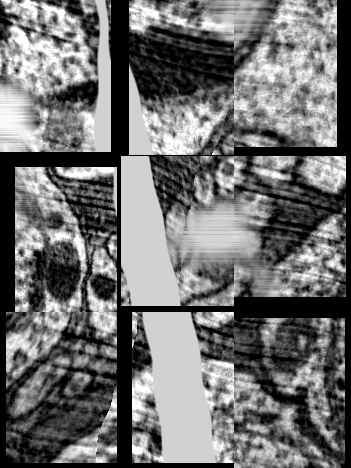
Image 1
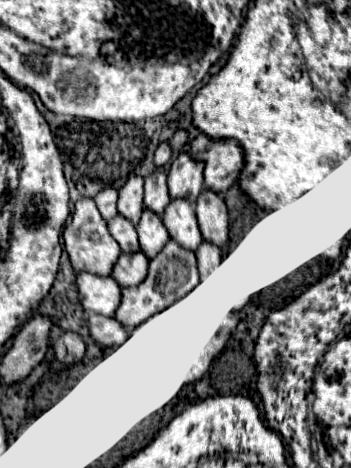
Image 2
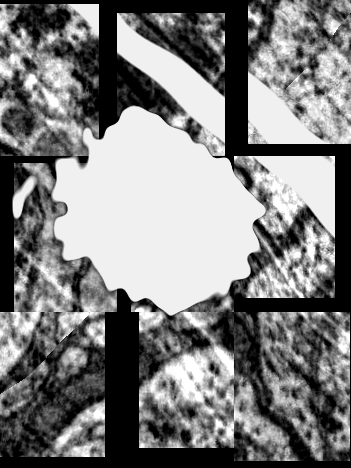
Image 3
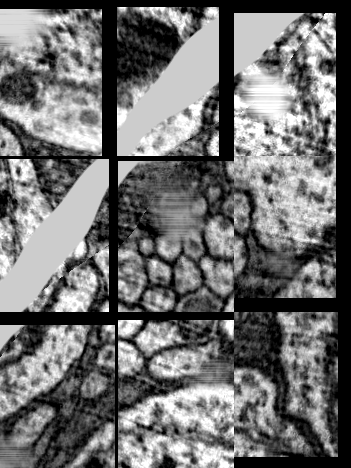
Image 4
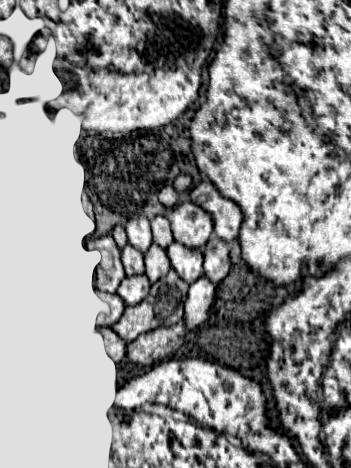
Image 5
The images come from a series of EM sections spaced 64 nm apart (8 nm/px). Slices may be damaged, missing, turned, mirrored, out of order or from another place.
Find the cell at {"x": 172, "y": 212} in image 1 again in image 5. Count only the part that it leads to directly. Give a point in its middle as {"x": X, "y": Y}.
{"x": 138, "y": 230}

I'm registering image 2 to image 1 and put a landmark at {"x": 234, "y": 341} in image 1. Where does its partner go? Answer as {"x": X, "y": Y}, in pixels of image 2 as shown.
{"x": 229, "y": 366}

